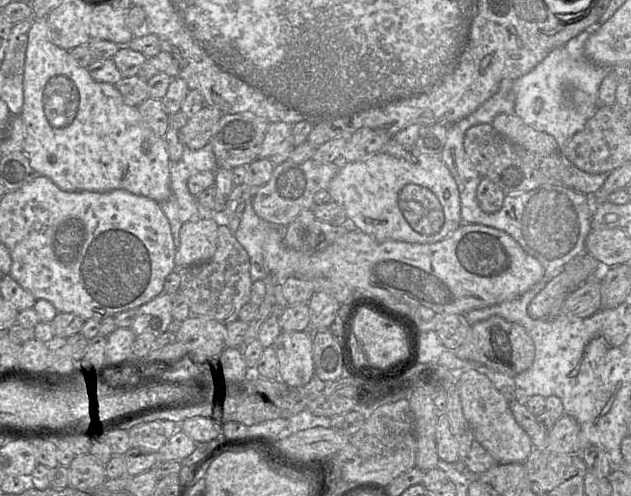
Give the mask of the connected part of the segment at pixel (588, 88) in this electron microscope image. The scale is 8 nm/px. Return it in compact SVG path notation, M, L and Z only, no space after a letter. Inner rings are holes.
M585 30L570 39L566 44L552 50L547 57L535 66L529 73L513 81L512 90L515 94L514 114L525 124L535 130L551 135L558 145L558 151L573 137L575 133L584 128L585 123L594 115L598 108L597 93L599 86L610 69L590 61L584 54L584 46L590 31ZM541 99L543 106L540 112L535 113L534 101Z

